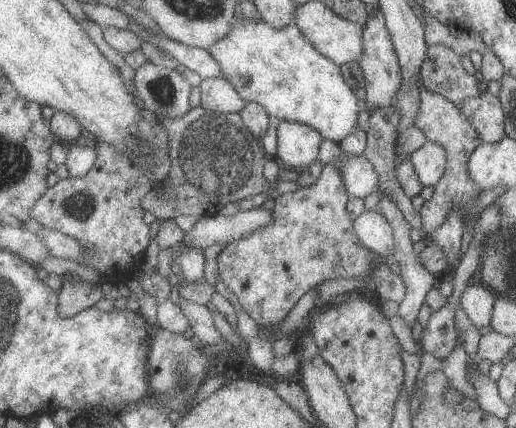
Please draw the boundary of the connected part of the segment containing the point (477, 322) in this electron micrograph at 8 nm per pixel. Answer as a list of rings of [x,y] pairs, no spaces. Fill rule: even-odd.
[[[478,279],[468,283],[463,294],[460,294],[460,304],[475,328],[490,327],[496,297],[494,292]]]

